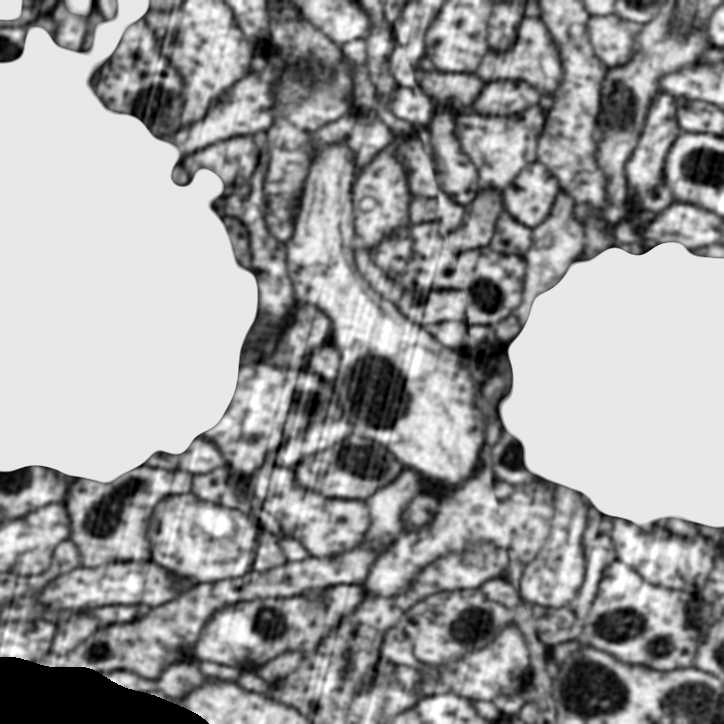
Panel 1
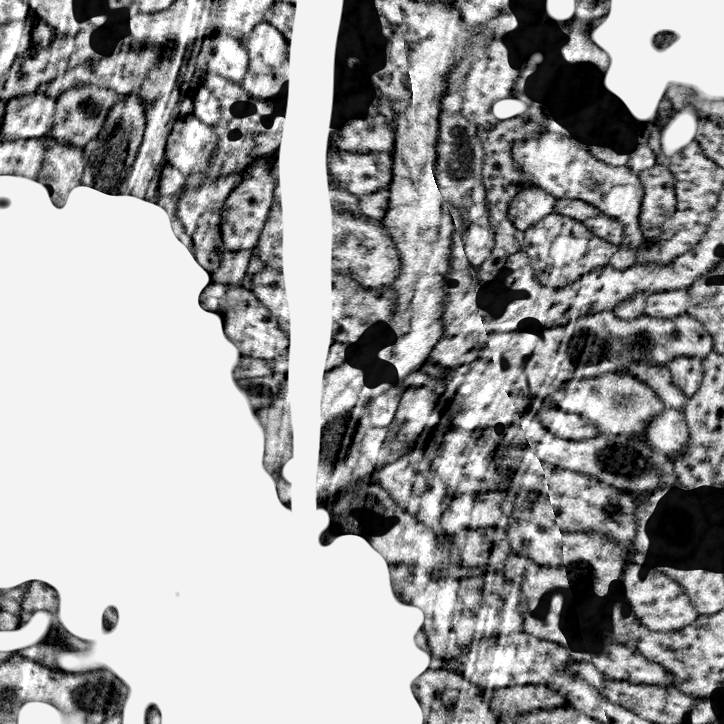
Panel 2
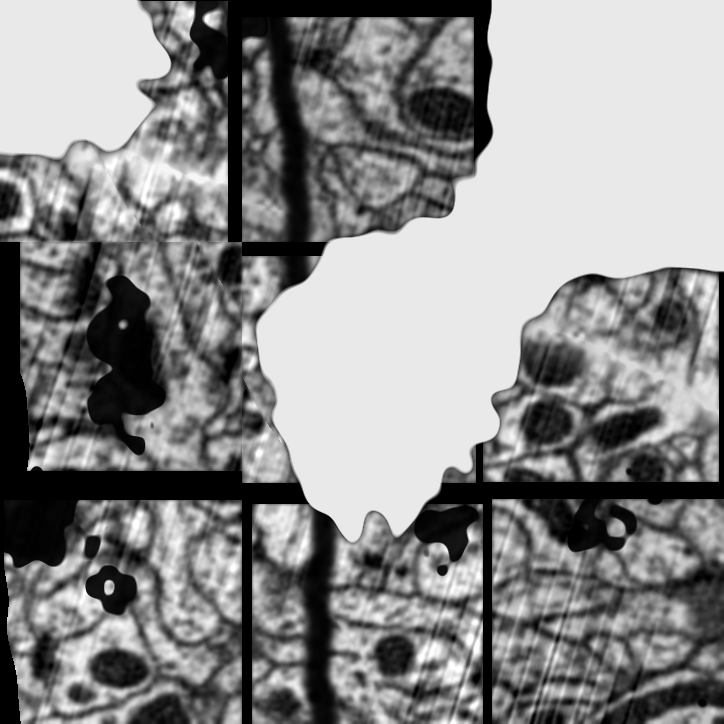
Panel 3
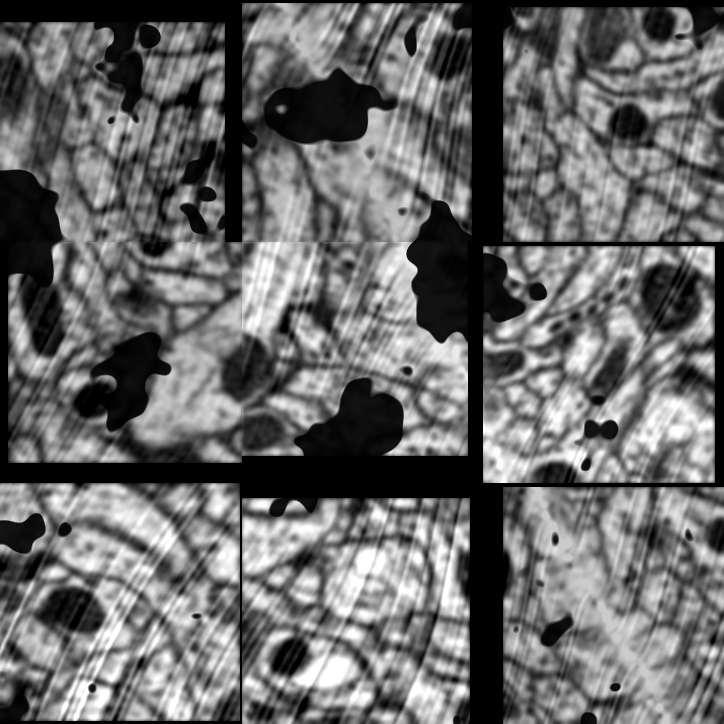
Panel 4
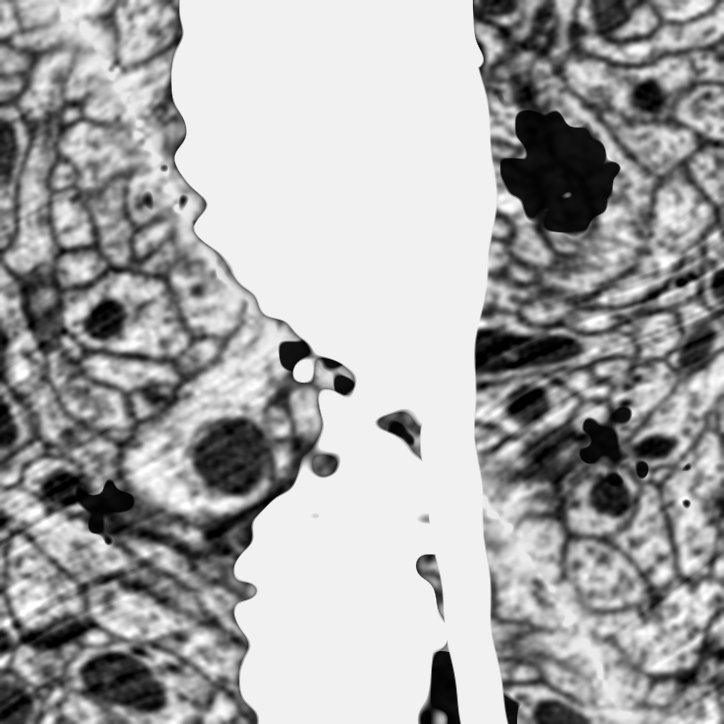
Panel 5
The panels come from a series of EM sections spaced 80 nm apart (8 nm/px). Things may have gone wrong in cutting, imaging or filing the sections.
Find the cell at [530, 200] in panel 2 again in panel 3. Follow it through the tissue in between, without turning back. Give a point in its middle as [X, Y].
[378, 179]

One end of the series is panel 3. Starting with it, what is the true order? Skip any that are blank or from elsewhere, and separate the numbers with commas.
3, 1, 4, 5, 2

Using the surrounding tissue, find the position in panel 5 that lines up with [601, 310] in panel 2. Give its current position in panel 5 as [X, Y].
[495, 315]

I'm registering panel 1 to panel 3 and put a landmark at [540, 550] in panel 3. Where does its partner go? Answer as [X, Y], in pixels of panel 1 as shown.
[130, 538]

